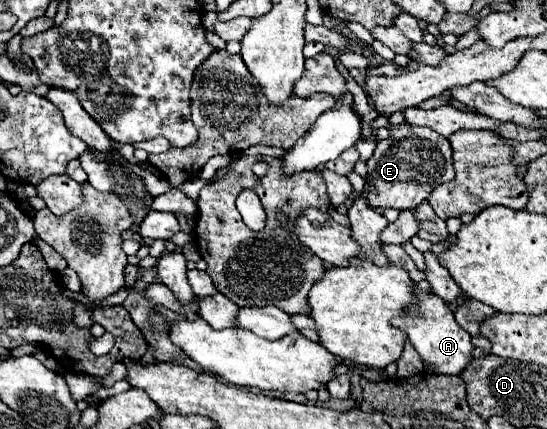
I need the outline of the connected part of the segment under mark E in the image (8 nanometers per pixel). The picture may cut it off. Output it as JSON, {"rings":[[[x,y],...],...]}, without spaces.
{"rings":[[[409,122],[389,126],[389,138],[379,140],[373,156],[367,160],[369,184],[373,192],[367,196],[371,208],[417,208],[429,198],[429,194],[449,180],[453,180],[451,144],[447,138],[431,128],[413,126]]]}

